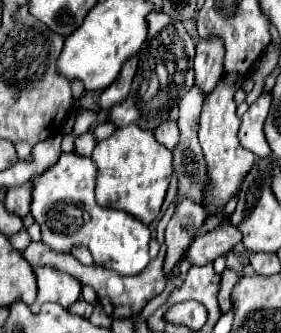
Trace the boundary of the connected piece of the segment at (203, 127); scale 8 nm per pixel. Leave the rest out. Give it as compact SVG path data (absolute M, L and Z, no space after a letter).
M226 75L220 79L220 83L204 97L202 115L200 115L200 131L198 139L206 157L208 175L210 175L210 189L206 193L206 213L212 215L218 207L224 207L228 199L238 191L242 179L254 165L254 155L240 145L238 131L240 131L240 117L236 115L236 103L234 93L240 87L244 75Z

